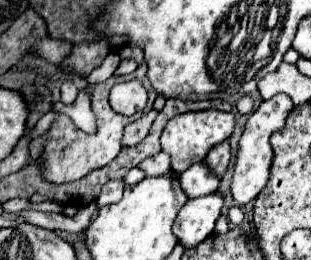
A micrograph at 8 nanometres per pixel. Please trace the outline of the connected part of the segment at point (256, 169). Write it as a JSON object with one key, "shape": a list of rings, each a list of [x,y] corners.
{"shape":[[[278,94],[266,102],[260,104],[260,108],[248,118],[244,134],[238,142],[238,152],[236,152],[236,162],[234,162],[234,176],[232,176],[232,184],[230,184],[230,192],[232,198],[238,206],[248,204],[250,200],[254,200],[258,196],[258,192],[266,186],[268,182],[268,172],[270,172],[270,164],[272,164],[272,148],[270,148],[270,136],[284,128],[286,116],[292,112],[292,100],[286,94]]]}

